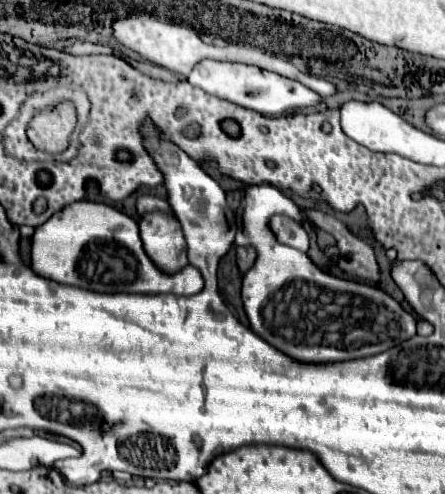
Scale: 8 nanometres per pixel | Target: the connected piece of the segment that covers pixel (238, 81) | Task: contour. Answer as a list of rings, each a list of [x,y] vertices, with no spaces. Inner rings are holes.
[[[211,59],[199,61],[195,65],[195,69],[189,75],[189,83],[207,91],[209,95],[215,95],[225,101],[229,101],[227,97],[235,97],[235,105],[259,111],[261,115],[273,115],[273,117],[283,115],[287,109],[315,107],[323,99],[315,91],[303,87],[299,81],[287,79],[273,71],[263,71],[259,67],[243,65],[243,63],[221,63],[221,61],[211,61]],[[221,93],[223,93],[223,97],[221,97]]]

